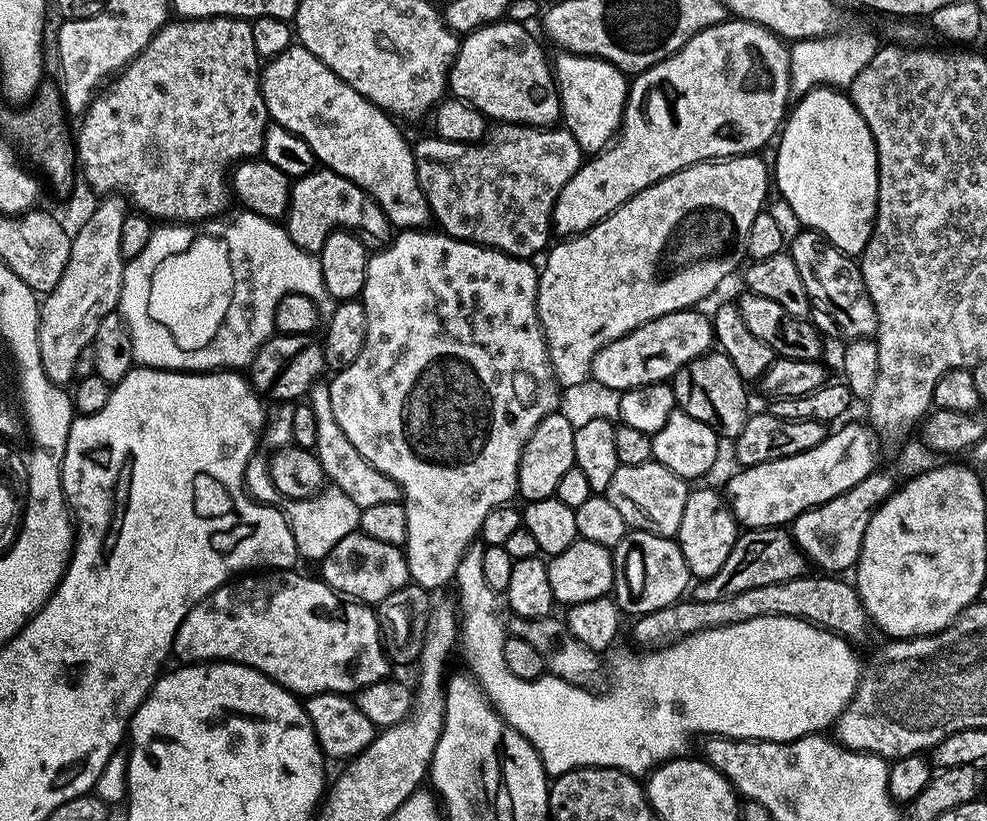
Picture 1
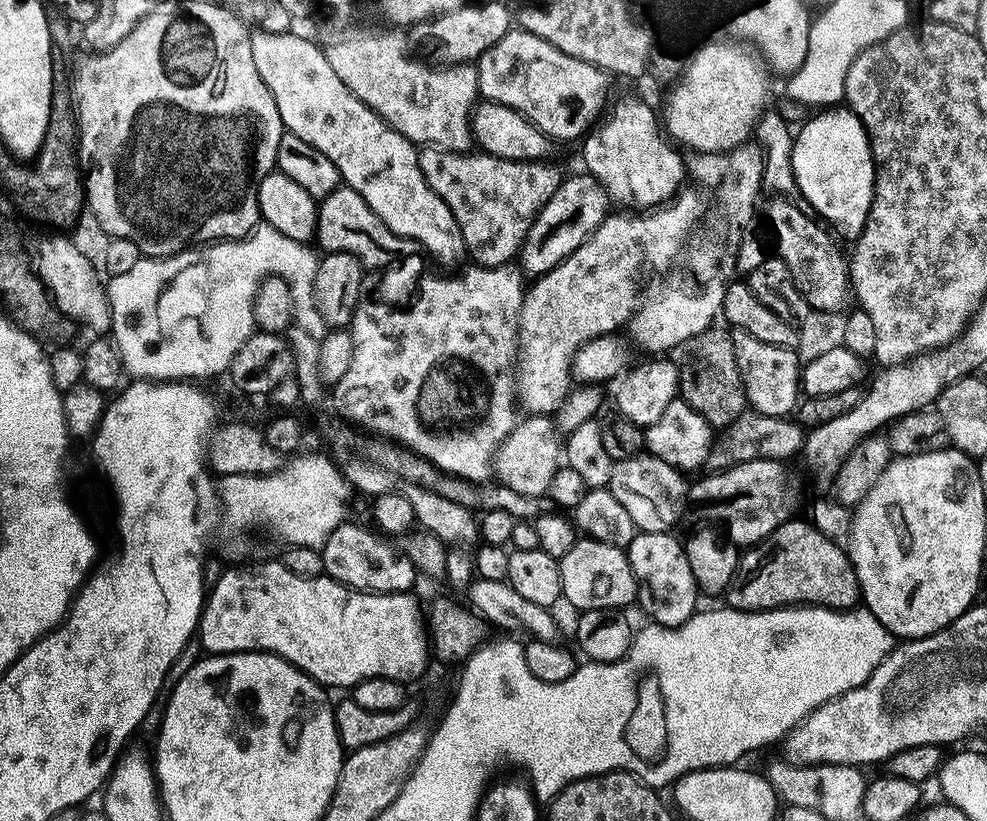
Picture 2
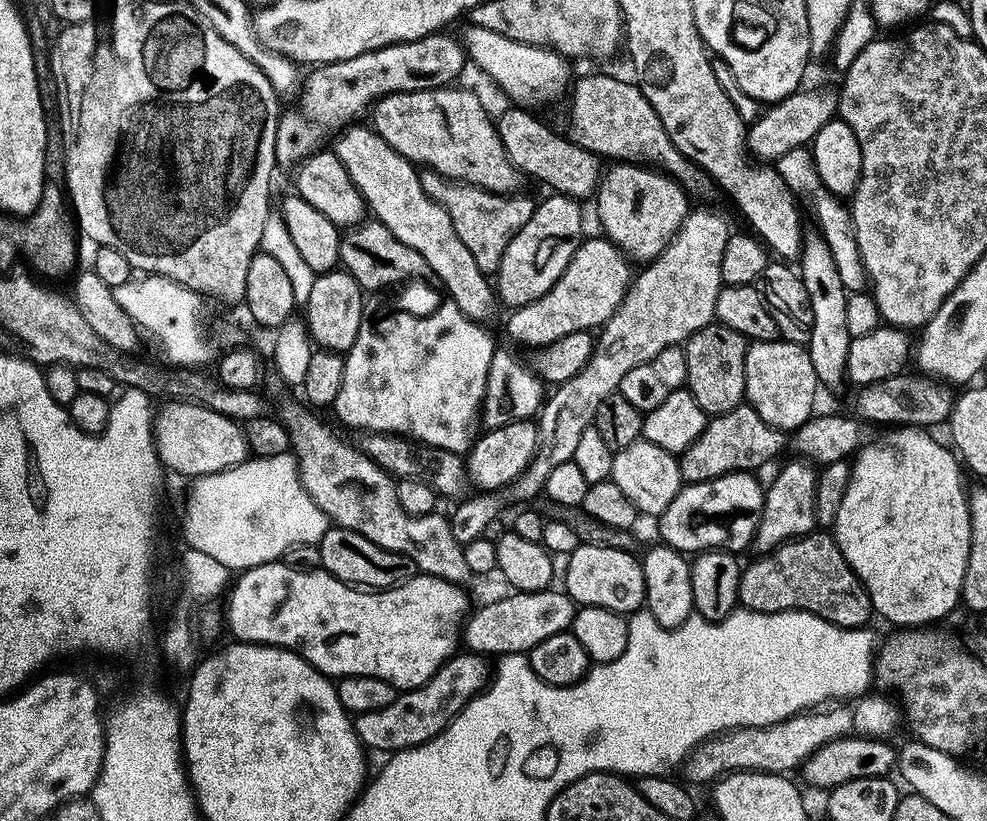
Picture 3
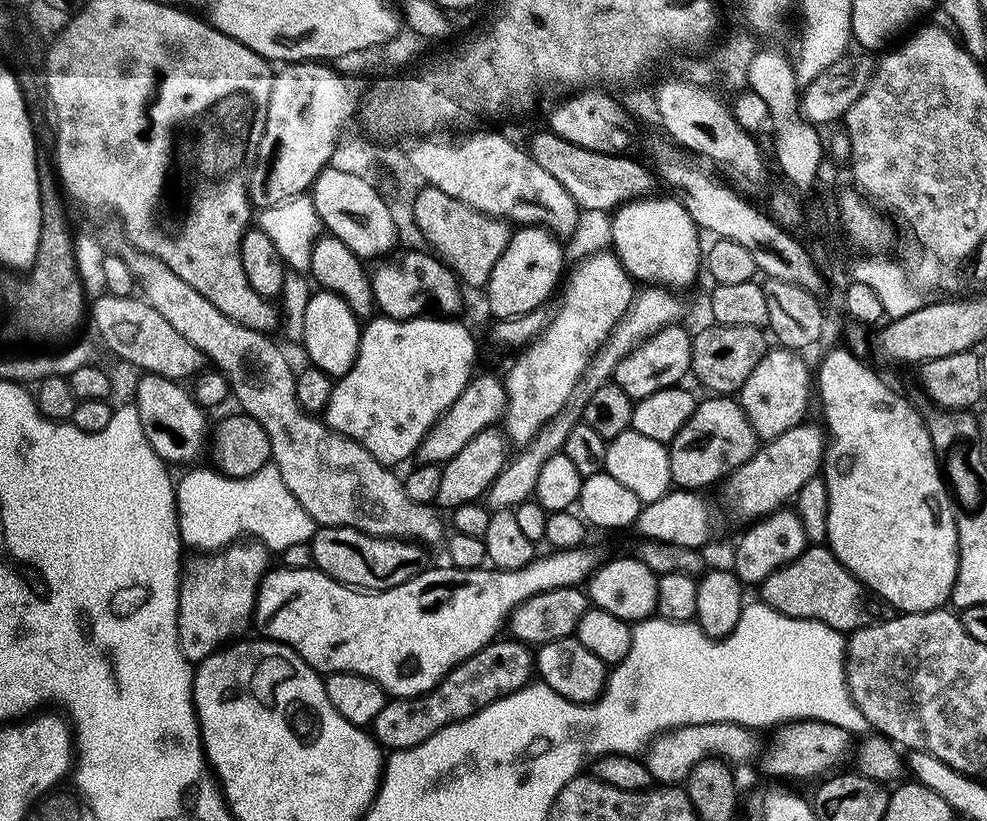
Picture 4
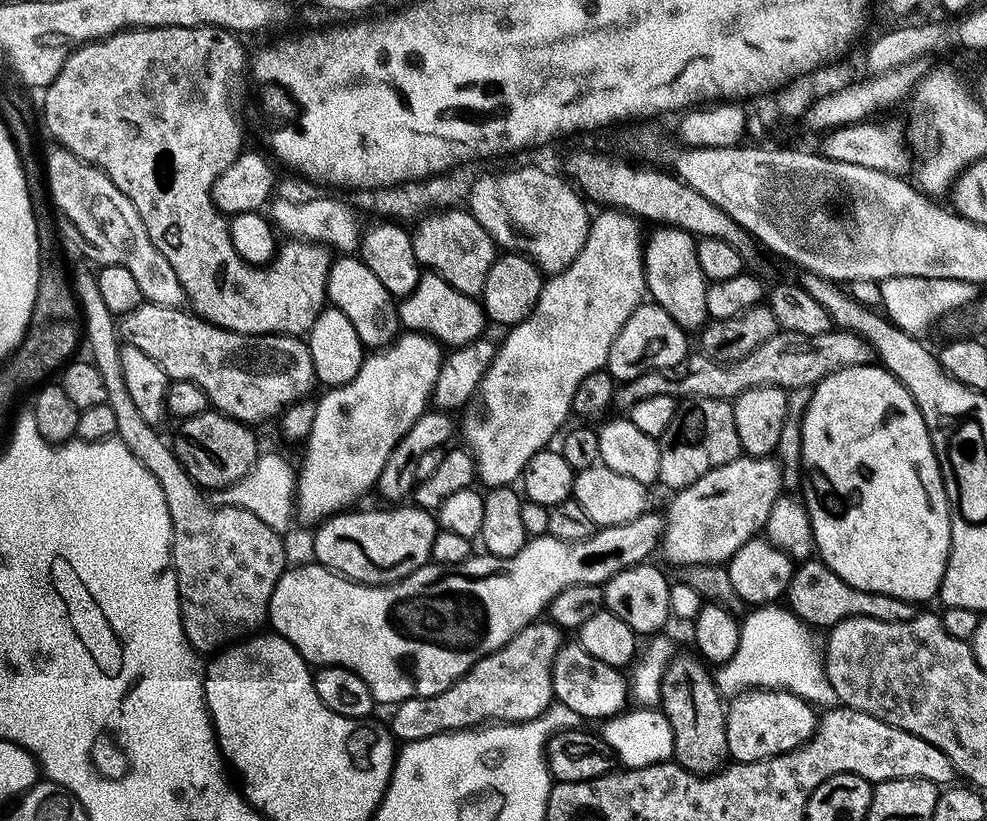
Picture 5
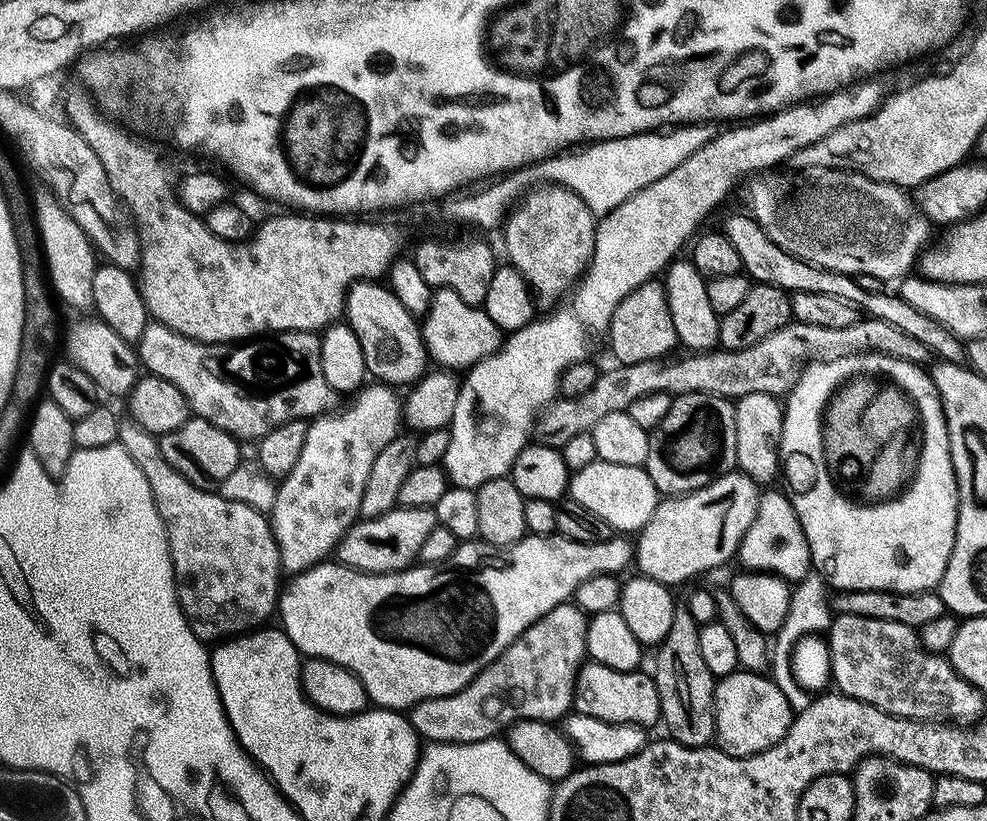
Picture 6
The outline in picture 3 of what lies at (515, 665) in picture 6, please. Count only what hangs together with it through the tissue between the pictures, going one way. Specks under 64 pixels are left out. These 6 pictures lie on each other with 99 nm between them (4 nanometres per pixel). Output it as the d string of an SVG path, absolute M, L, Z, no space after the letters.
M457 651L422 686L401 691L394 702L390 702L390 706L359 713L354 720L356 736L365 749L372 751L373 748L376 752L384 752L383 754L416 748L446 730L450 721L475 696L479 696L489 683L489 661L478 652Z

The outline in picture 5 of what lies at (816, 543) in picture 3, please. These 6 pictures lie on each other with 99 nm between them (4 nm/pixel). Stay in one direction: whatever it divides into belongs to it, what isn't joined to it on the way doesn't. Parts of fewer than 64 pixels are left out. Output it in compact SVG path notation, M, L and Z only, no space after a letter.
M809 558L793 571L792 581L786 593L786 604L805 625L821 630L830 629L846 618L865 616L882 622L907 622L918 615L917 605L913 601L858 590L842 582L842 578L838 578L838 574L834 574L834 570L830 570L830 566L826 566L819 558Z

